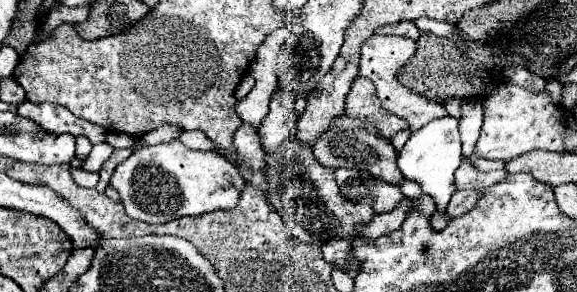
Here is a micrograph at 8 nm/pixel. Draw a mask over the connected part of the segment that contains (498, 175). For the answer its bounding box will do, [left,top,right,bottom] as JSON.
[456,160,506,188]

